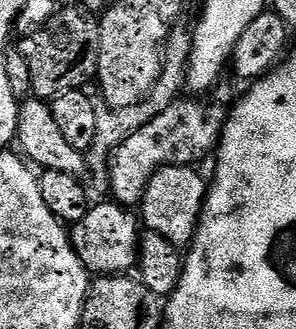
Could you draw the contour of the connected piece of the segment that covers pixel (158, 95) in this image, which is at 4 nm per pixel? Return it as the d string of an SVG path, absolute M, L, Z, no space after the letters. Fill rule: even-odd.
M166 58L163 64L163 75L159 79L157 85L151 95L137 106L129 106L122 108L107 109L102 112L98 121L97 137L90 150L86 152L86 160L88 167L89 179L92 179L92 192L99 197L108 196L110 194L110 159L112 153L125 141L128 137L133 137L142 126L147 125L149 121L158 114L163 113L169 105L175 103L184 92L187 83L187 60Z

